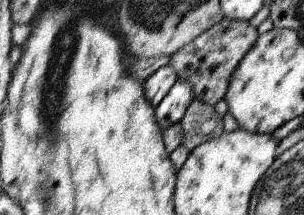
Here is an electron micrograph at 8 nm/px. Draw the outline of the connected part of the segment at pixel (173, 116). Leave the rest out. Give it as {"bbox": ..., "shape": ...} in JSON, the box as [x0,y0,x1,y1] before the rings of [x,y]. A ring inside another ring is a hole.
{"bbox":[156,81,194,131],"shape":[[[177,81],[171,93],[156,107],[156,119],[161,131],[180,123],[193,100],[194,95],[190,83]]]}

